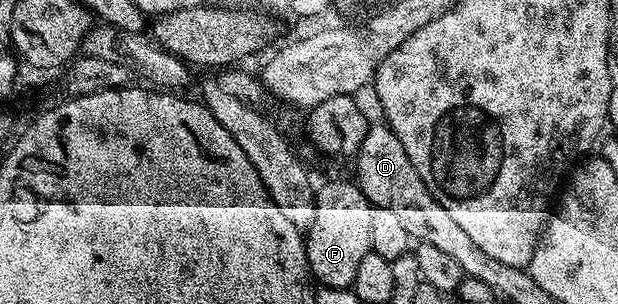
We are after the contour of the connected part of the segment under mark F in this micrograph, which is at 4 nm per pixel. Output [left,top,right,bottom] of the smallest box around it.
[305,180,375,288]

